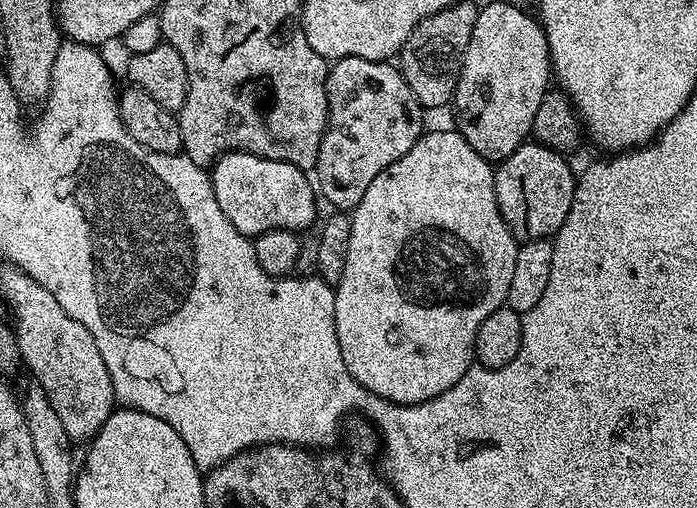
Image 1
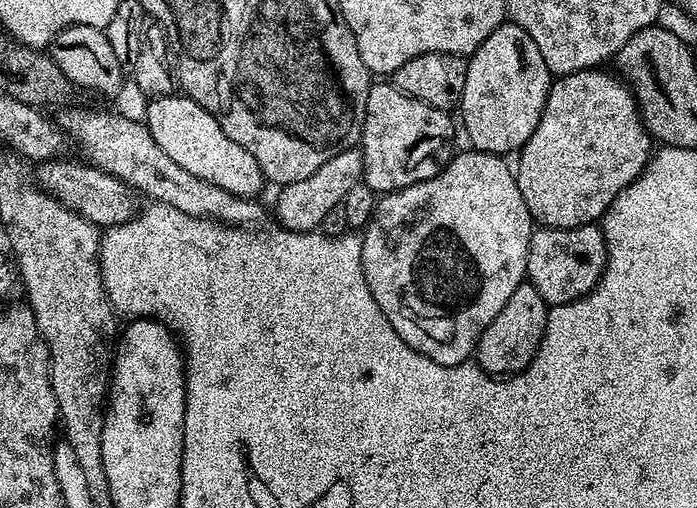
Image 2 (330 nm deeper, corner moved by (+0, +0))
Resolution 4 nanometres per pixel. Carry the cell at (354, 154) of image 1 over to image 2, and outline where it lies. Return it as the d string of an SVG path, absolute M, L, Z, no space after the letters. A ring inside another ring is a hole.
M391 82L373 83L366 102L364 131L359 147L364 153L364 179L377 194L397 192L419 180L434 178L452 161L452 139L456 132L452 120L443 108L426 106L418 98L399 92Z

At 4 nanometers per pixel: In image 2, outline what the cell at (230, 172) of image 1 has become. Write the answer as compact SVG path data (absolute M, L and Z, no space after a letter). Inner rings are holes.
M183 94L158 96L147 101L148 116L146 123L150 134L154 134L154 142L182 166L182 170L190 170L194 178L202 178L214 186L222 186L235 196L249 198L259 197L260 191L266 187L266 181L258 162L254 162L254 154L246 154L238 142L230 142L218 126L218 122L198 102Z

